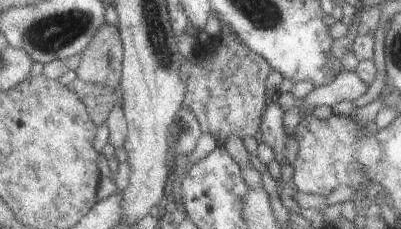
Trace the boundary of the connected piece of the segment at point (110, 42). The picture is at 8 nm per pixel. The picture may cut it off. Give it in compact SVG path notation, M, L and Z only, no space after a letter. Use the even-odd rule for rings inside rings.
M104 24L80 55L83 61L77 71L78 77L114 89L121 85L125 45L119 24Z

